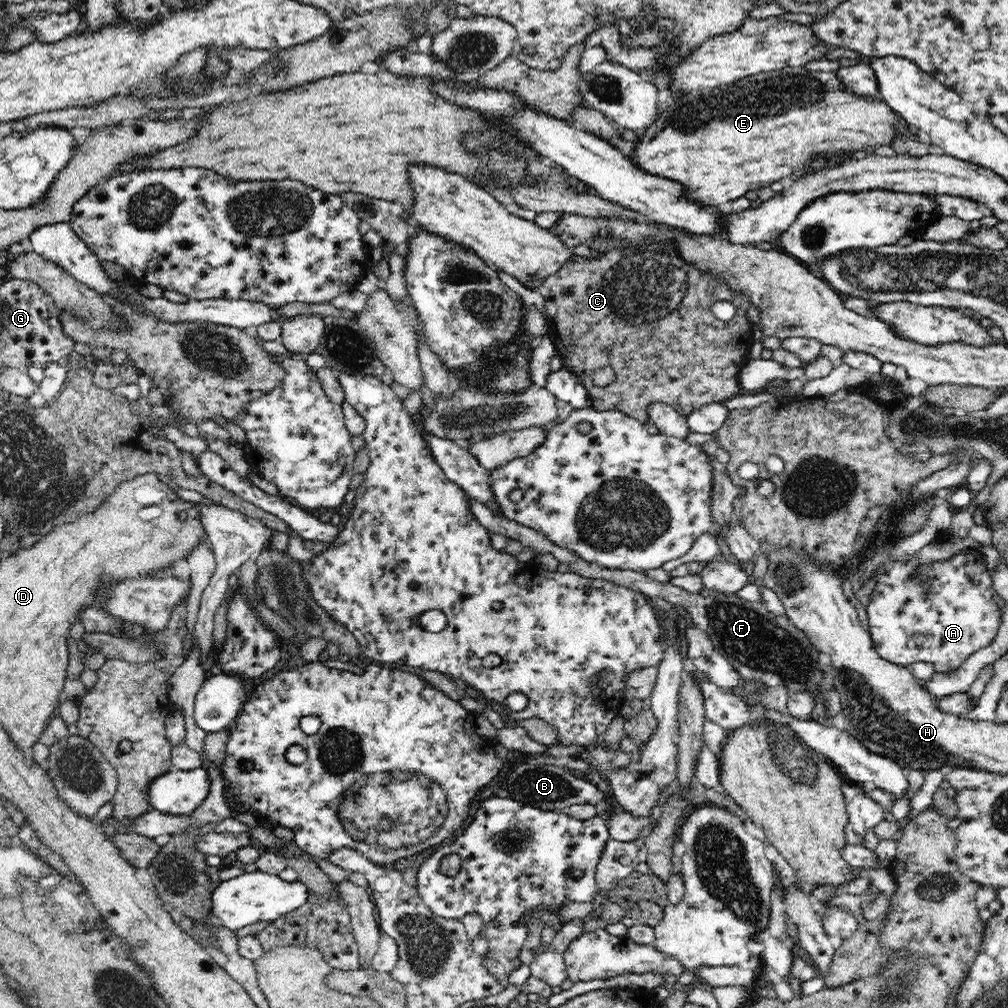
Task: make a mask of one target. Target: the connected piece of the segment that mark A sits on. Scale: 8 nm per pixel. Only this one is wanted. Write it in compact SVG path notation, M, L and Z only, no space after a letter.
M972 549L970 555L961 554L945 562L935 562L929 566L923 566L920 569L918 578L909 581L908 578L915 572L917 565L918 558L916 556L911 558L898 558L894 563L888 563L888 560L885 560L878 566L876 574L871 578L876 582L876 586L874 588L872 586L871 588L872 602L866 607L870 625L868 632L873 636L874 648L878 650L878 653L880 653L880 656L884 657L884 659L888 659L892 661L892 663L906 666L913 662L932 662L935 667L935 672L949 673L951 670L958 668L958 666L960 666L968 656L974 654L976 650L980 650L994 642L994 638L996 638L996 634L998 634L998 628L1000 628L1002 624L1002 611L1000 611L998 604L1002 604L1003 600L994 589L992 575L990 571L988 571L988 567L986 567L986 558L984 558L980 551Z

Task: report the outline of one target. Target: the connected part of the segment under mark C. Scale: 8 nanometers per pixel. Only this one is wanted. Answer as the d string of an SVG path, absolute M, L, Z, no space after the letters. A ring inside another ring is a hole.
M652 233L637 243L630 241L596 253L599 257L591 259L575 254L570 256L558 272L534 288L545 299L547 335L554 342L555 354L562 358L563 368L573 372L586 387L594 410L620 411L644 423L650 420L649 407L654 402L700 402L668 404L686 417L706 402L724 403L740 394L738 374L748 358L750 344L755 342L748 320L748 308L752 303L746 292L734 291L721 276L712 276L686 263L678 253L676 241L670 237L656 239ZM719 300L727 300L736 307L736 314L728 322L719 320L710 310ZM605 366L614 368L616 382L608 388L598 388L592 384L590 376Z

